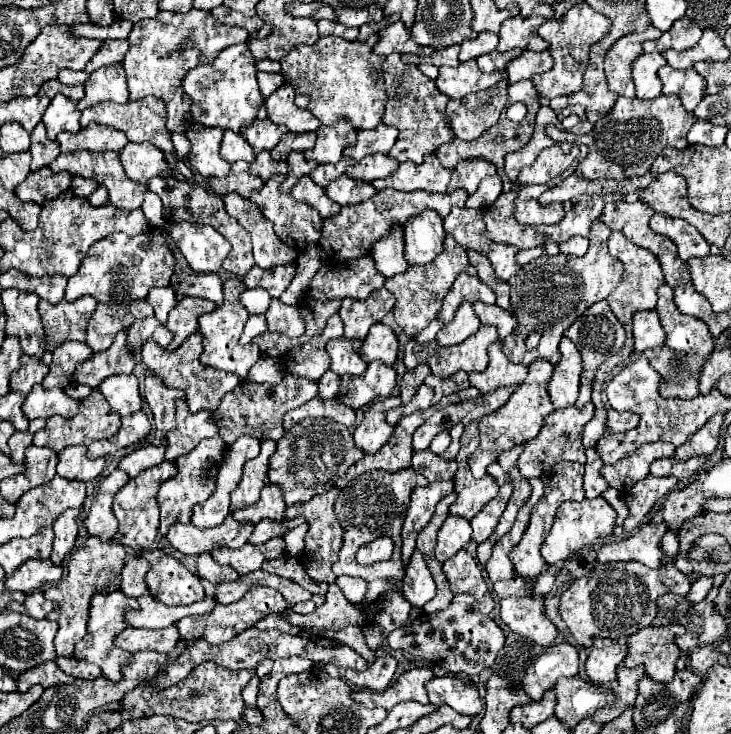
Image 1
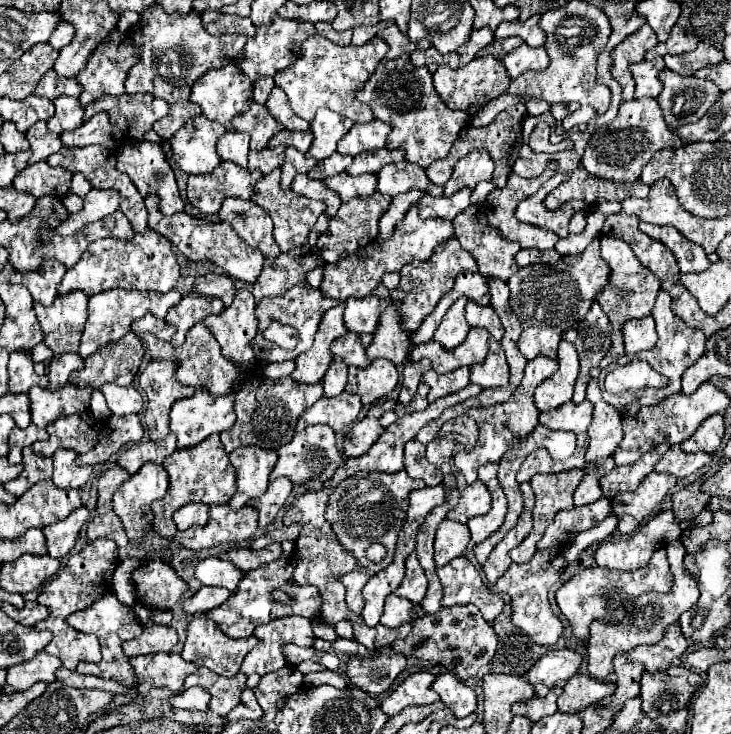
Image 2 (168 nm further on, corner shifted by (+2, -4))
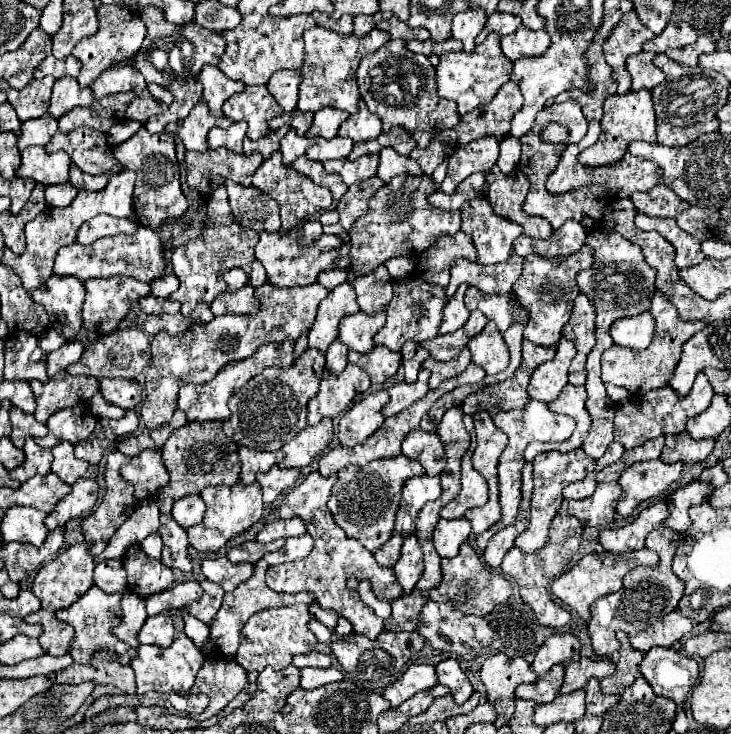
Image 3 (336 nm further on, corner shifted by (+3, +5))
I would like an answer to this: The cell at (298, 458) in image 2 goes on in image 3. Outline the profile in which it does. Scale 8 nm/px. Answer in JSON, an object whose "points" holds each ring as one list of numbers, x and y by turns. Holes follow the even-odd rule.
{"points":[[321,419,313,427,305,427,295,439,285,443,285,459,279,461,281,467,305,467,313,461,315,455,319,455,323,449,329,447,333,435,333,425,331,419]]}

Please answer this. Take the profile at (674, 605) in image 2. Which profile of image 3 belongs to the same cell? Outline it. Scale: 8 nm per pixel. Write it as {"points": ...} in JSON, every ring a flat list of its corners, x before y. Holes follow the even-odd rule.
{"points":[[657,527,653,529,653,533,649,533,647,537,647,547,653,549,659,557,659,563,655,567,637,567,633,571,629,571,625,575,623,587,617,593,605,595,601,599,597,599,591,605,591,621,589,621,589,637,593,643,593,649,597,655,603,657,611,657,613,653,619,651,619,641,615,637,615,631,621,629,627,635,639,633,643,629,647,629,653,621,659,621,661,617,665,617,665,613,671,613,677,603,679,597,683,595,683,581,679,581,679,577,671,571,671,561,675,555,675,549,679,545,679,533,675,533,669,527]]}

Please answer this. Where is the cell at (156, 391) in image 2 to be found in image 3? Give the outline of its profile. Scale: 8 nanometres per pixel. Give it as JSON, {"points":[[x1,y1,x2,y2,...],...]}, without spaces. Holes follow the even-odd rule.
{"points":[[319,283,307,287,281,289,275,285,263,285,257,289,257,299,261,309,257,315,219,315,207,325,193,325,189,333,181,337,171,337,161,331,151,343,151,365,145,369,145,399,141,403,141,417,147,429,157,429,159,425,171,421,177,409,177,393,187,383,207,383,221,367,231,361,251,357,259,345,281,343,285,339,297,339,303,331,311,329,317,313,317,305,325,299,329,291]]}

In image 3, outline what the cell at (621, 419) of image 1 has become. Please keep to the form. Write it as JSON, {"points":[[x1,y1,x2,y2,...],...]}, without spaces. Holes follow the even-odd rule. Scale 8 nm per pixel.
{"points":[[661,291,653,293,649,313,655,319,655,337,653,337,653,343,645,351,635,351,629,347,611,345,601,357,601,367,603,367,601,375,605,377,605,381,609,383,609,377,613,375,613,385,627,389,631,395,647,393,647,391,659,389,661,385,667,385,673,375,673,369,679,361,683,343,689,341,699,329,705,327,705,323,701,323,701,321,691,321,691,323,681,321,677,309,669,303,669,299,665,295,661,295]]}

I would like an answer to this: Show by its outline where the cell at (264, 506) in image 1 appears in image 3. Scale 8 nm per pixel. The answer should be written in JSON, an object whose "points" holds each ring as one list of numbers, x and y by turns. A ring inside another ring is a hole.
{"points":[[271,467,267,473,257,473,257,481,263,487,263,503,275,501,275,497,285,491,293,489,297,479,299,479,299,469,281,469,281,467]]}

